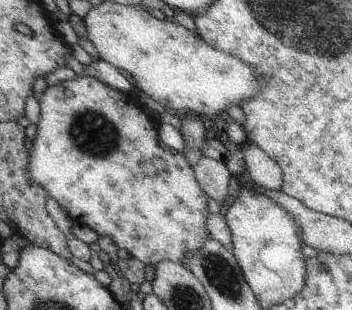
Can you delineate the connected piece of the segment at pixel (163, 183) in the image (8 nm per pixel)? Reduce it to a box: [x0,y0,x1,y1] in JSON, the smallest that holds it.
[27,75,210,266]

